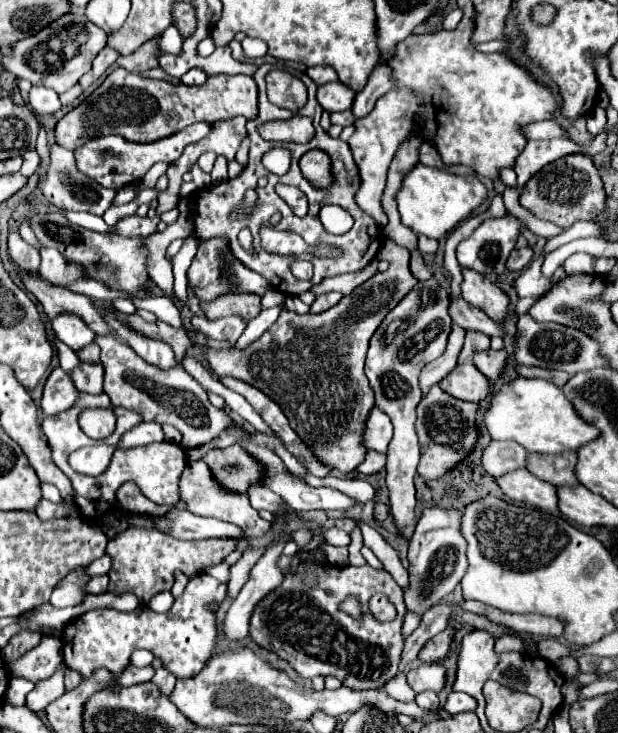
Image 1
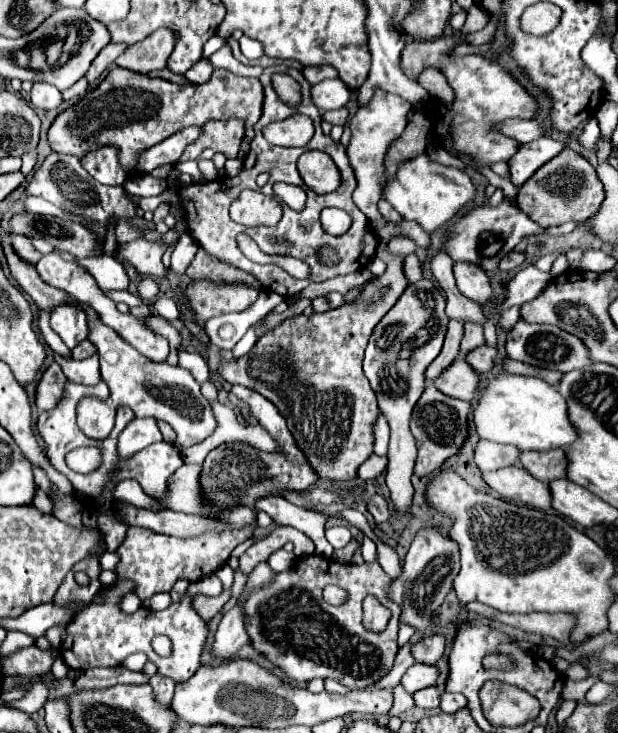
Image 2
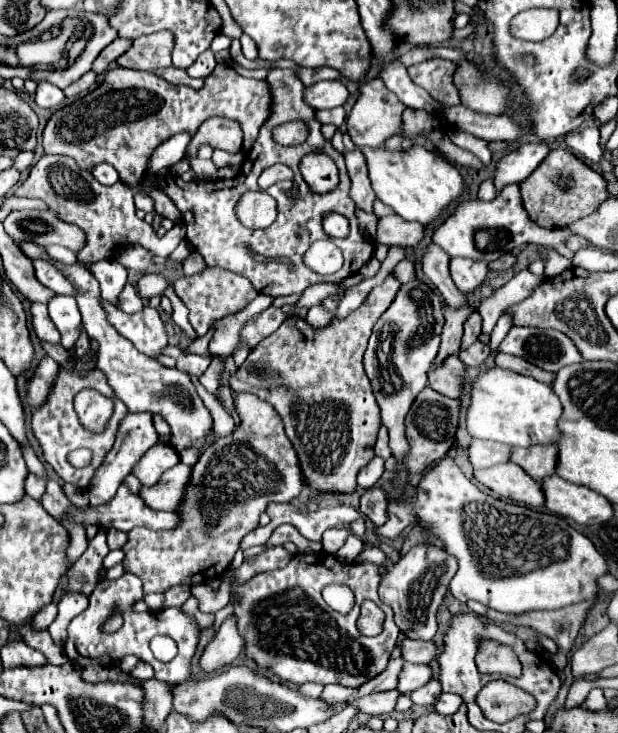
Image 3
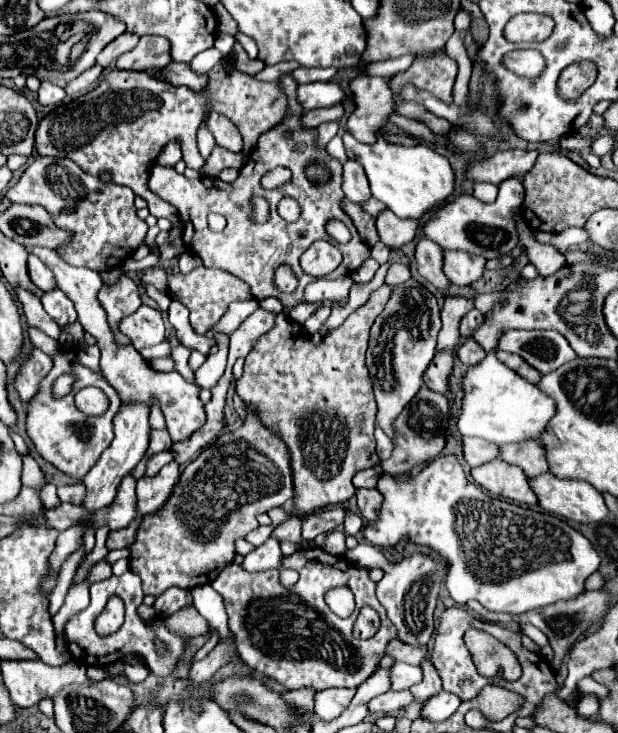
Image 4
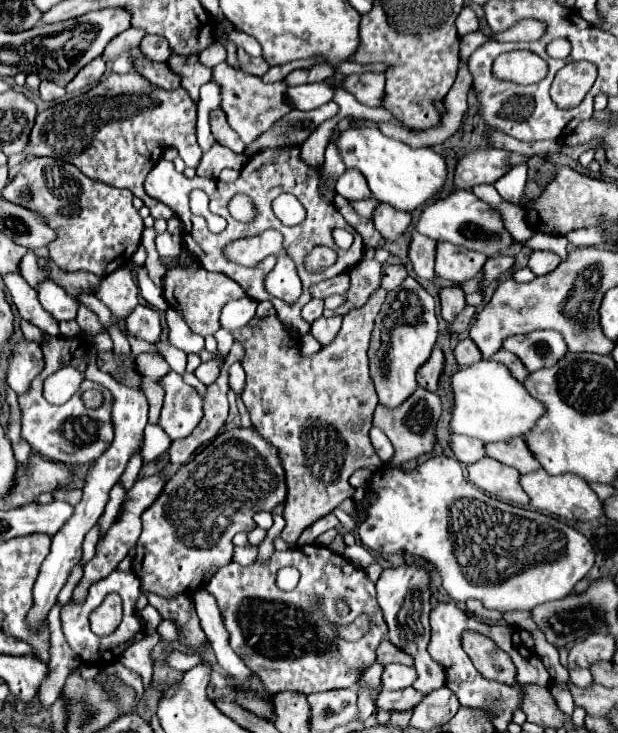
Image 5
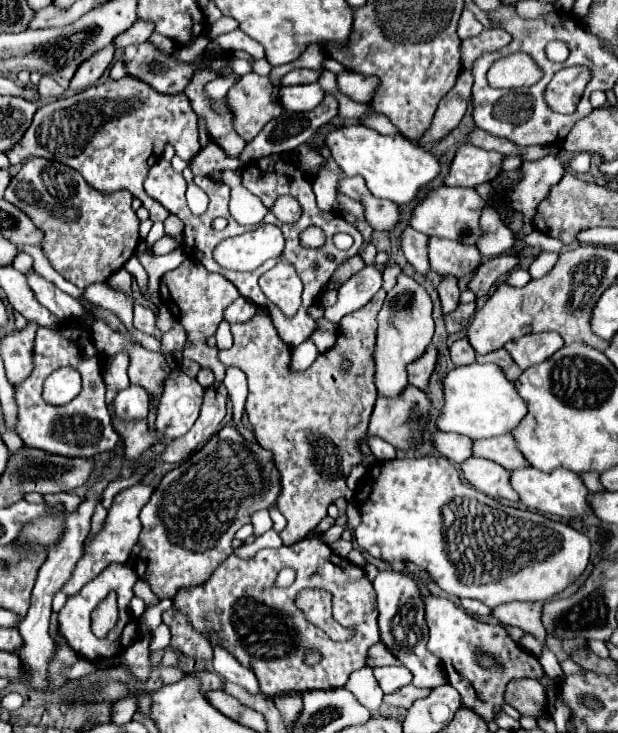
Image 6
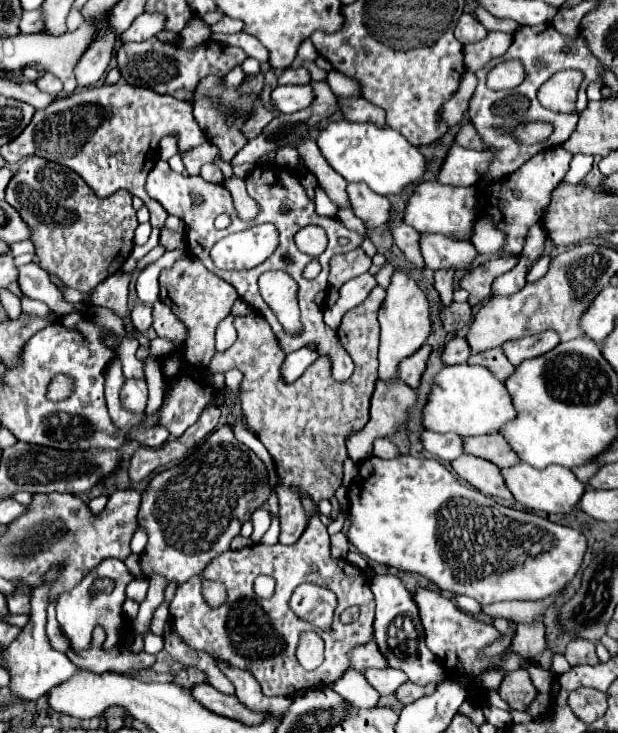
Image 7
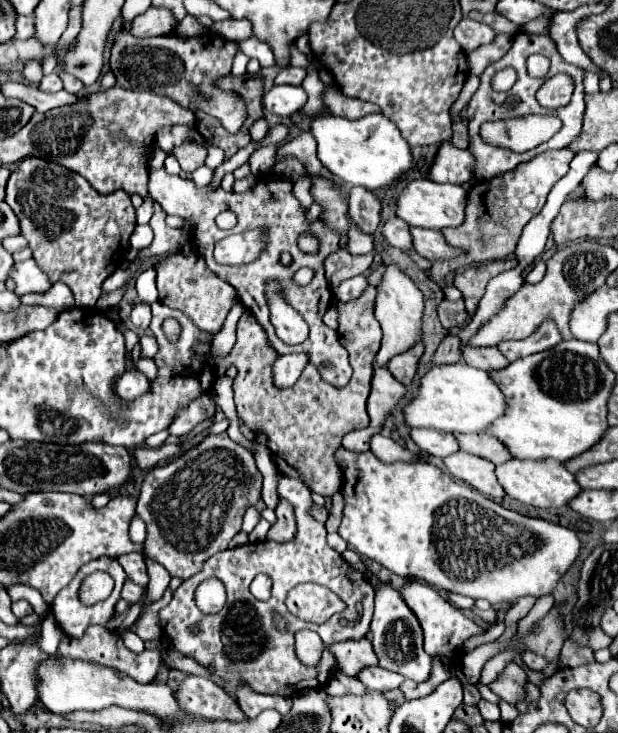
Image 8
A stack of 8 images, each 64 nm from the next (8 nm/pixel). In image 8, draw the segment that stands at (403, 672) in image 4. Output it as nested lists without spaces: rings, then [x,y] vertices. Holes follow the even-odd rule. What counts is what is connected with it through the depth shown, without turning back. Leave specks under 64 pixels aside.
[[[368,666],[364,670],[358,672],[358,680],[368,688],[368,690],[380,690],[380,692],[388,692],[398,688],[404,682],[404,676],[384,670],[380,666]]]

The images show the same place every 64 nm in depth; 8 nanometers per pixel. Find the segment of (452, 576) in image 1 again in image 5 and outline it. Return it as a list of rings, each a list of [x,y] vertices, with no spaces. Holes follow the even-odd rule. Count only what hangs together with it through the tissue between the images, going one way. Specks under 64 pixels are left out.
[[[354,544],[352,546],[347,546],[343,552],[343,556],[346,560],[350,560],[352,564],[362,569],[367,568],[371,564],[377,563],[375,554],[362,545]],[[416,566],[386,568],[376,582],[376,590],[378,590],[378,606],[382,608],[382,614],[384,614],[384,620],[388,626],[388,640],[392,644],[396,644],[396,648],[404,648],[404,652],[408,652],[414,660],[418,678],[412,684],[412,688],[428,694],[428,692],[444,686],[444,670],[426,652],[426,646],[430,640],[428,614],[432,610],[428,574]]]

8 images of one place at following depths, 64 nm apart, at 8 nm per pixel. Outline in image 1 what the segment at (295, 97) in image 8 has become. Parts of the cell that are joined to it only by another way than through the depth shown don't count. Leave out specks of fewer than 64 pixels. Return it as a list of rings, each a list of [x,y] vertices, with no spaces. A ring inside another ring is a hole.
[[[340,80],[336,82],[328,82],[318,86],[318,104],[326,110],[326,112],[340,112],[340,110],[348,110],[354,102],[356,92],[350,90],[348,86],[340,84]]]

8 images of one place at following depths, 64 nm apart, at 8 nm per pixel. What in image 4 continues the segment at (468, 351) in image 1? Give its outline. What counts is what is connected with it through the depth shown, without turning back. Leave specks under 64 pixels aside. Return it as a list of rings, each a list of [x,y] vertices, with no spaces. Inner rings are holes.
[[[476,308],[470,310],[470,312],[460,320],[460,334],[462,334],[464,338],[472,336],[472,332],[480,326],[480,322],[482,322],[482,314],[480,314]]]

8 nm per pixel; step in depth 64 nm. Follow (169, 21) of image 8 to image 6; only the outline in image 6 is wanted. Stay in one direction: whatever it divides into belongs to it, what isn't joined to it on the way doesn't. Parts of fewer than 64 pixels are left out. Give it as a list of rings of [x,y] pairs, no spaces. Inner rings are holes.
[[[136,20],[126,32],[122,32],[120,36],[114,38],[116,48],[126,48],[128,44],[140,44],[146,42],[152,36],[154,28],[152,24],[148,24],[148,20]]]

